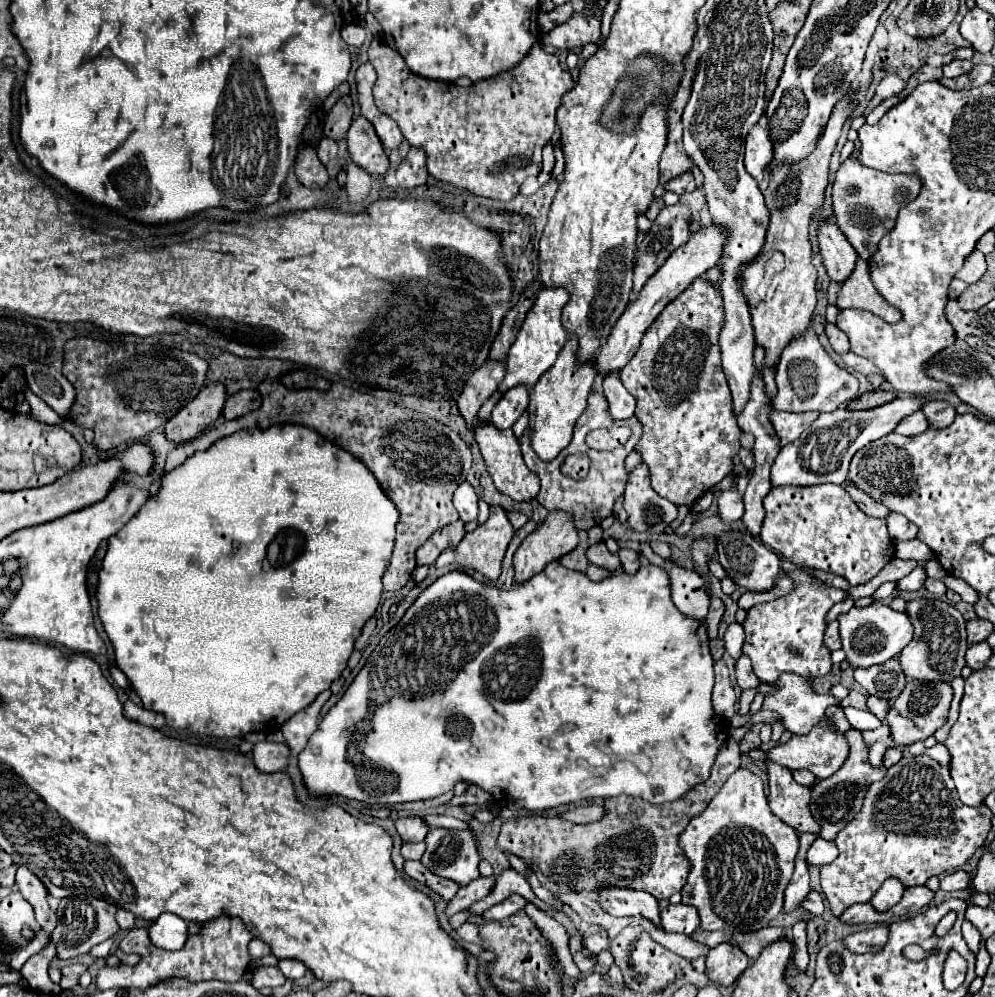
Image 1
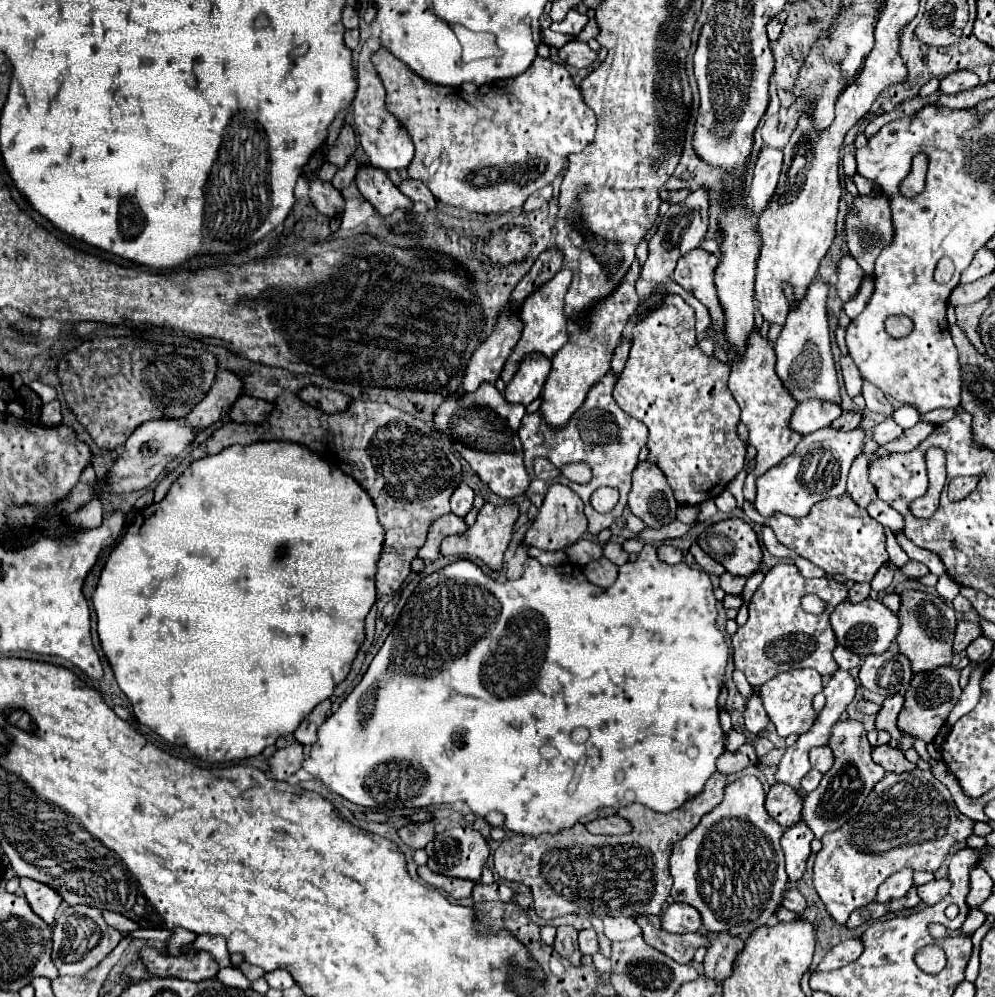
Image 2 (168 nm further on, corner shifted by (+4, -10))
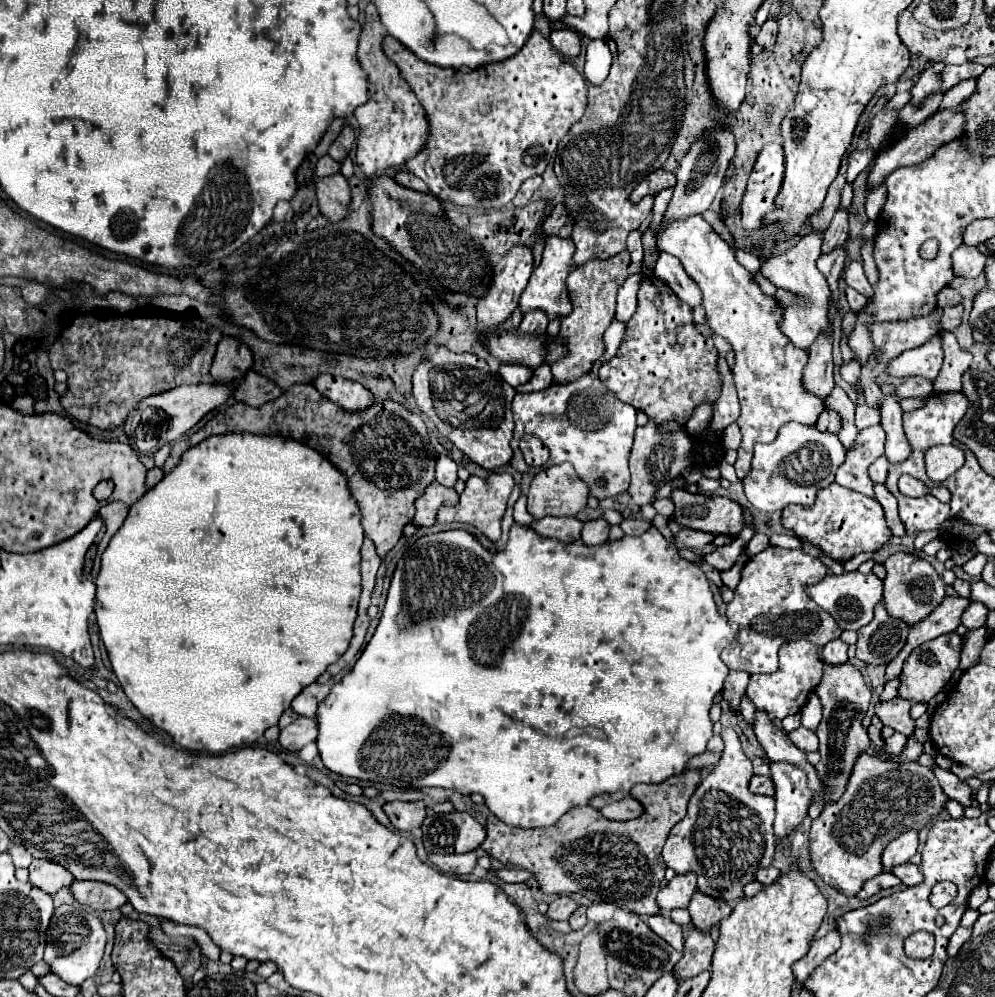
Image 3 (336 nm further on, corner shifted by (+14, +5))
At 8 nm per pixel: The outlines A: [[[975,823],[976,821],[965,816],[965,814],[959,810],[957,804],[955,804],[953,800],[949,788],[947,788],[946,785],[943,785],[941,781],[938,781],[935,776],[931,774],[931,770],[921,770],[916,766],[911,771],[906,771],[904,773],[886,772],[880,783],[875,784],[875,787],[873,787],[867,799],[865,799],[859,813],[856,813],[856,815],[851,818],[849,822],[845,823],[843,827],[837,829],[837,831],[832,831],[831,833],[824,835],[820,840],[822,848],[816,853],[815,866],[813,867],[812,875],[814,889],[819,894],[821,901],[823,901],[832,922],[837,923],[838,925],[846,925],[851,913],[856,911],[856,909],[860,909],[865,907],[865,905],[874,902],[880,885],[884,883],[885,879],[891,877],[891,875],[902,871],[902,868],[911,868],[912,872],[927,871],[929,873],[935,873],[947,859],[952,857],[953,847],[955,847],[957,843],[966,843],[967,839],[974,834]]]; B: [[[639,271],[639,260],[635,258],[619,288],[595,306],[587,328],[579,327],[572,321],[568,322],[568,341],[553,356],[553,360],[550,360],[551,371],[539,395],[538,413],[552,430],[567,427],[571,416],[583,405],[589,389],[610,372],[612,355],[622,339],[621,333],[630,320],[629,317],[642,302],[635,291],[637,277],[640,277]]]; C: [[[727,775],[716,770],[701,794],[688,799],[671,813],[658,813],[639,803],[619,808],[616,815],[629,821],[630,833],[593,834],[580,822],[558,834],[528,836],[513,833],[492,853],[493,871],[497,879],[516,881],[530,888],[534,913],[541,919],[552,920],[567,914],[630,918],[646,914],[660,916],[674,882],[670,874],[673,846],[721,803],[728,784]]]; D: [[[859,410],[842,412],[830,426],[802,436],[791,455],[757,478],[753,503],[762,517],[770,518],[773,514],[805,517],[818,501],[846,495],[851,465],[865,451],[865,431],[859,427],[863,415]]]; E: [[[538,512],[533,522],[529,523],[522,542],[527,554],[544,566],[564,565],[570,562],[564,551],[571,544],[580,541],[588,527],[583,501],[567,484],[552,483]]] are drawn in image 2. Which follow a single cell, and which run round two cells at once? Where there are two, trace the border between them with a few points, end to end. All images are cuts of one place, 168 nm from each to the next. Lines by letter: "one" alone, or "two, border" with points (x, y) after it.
A: one
B: one
C: one
D: two, border (830, 426), (841, 430), (850, 430), (856, 426), (858, 427)
E: two, border (526, 548), (535, 547), (547, 551), (561, 550), (563, 552)

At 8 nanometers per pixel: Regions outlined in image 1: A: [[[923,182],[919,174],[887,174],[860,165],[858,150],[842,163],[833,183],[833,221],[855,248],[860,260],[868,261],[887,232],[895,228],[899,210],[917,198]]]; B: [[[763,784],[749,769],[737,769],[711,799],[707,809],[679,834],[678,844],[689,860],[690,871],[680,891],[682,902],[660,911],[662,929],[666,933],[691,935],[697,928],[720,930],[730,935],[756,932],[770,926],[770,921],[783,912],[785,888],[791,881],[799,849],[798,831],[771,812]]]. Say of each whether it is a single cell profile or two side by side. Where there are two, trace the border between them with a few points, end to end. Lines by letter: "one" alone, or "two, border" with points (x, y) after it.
A: one
B: two, border (681, 902), (690, 904), (696, 909), (700, 927)

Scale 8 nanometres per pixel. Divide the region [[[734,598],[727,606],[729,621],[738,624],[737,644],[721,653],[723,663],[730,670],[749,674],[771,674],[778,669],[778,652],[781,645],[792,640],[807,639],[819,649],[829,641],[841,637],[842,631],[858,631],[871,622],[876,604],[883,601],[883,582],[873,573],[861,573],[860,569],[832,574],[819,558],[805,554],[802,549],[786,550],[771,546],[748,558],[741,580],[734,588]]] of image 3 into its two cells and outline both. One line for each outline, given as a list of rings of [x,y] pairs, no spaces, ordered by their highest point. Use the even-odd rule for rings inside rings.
[[[771,546],[748,558],[743,567],[741,580],[734,588],[734,598],[727,606],[726,615],[729,621],[738,624],[737,644],[726,648],[721,653],[723,663],[730,670],[741,670],[749,674],[771,674],[778,669],[778,652],[781,645],[792,640],[807,639],[819,649],[823,649],[829,641],[841,637],[842,630],[834,618],[810,599],[806,588],[825,578],[829,569],[819,558],[805,554],[802,549],[786,550],[778,546]]]
[[[857,569],[837,575],[829,570],[825,578],[807,587],[806,592],[818,606],[829,612],[842,631],[858,631],[871,622],[876,604],[883,601],[883,582],[873,571],[863,574]]]

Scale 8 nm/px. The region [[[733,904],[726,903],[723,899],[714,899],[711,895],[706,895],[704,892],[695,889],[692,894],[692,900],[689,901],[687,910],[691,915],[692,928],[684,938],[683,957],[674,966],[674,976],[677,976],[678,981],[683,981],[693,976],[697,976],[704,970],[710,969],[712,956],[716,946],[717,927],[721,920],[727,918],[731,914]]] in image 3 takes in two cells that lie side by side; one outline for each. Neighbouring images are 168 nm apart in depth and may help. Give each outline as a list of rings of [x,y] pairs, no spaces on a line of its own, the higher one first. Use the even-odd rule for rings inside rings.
[[[695,889],[687,910],[691,915],[692,925],[696,925],[701,931],[713,931],[721,920],[731,914],[732,907],[733,904],[726,903],[723,899],[714,899],[713,896]]]
[[[692,925],[687,937],[684,938],[683,957],[672,970],[678,981],[697,976],[704,970],[710,969],[716,939],[717,929],[701,931],[696,925]]]

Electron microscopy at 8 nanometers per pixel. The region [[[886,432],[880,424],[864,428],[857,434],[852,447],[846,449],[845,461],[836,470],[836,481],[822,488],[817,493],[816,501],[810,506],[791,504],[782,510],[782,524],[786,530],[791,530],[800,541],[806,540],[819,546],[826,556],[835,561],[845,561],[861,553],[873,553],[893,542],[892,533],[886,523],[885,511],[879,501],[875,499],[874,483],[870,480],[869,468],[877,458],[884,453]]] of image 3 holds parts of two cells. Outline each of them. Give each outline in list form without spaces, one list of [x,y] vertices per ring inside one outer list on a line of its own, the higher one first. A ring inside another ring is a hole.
[[[880,424],[864,428],[857,434],[852,447],[846,449],[845,461],[836,470],[836,482],[861,495],[875,498],[869,468],[884,453],[886,432]]]
[[[836,481],[817,493],[814,504],[791,504],[785,507],[781,520],[783,527],[787,531],[793,531],[797,539],[819,546],[826,556],[835,561],[845,561],[861,553],[873,553],[893,542],[880,502],[850,488],[844,488]]]

